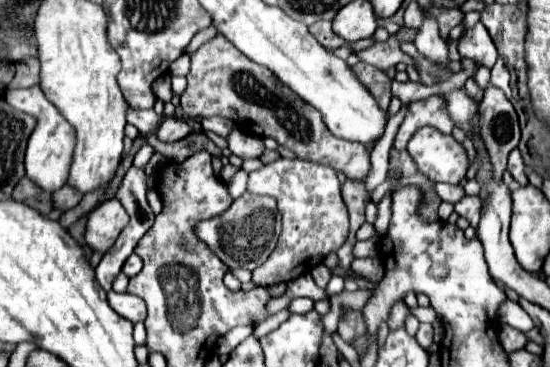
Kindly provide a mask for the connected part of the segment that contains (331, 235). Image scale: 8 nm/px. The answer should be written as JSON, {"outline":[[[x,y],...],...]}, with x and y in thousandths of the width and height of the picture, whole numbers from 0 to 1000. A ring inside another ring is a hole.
{"outline":[[[511,428],[451,471],[451,520],[462,531],[491,531],[505,553],[513,586],[513,635],[498,689],[480,722],[458,738],[458,766],[476,782],[524,771],[571,733],[585,706],[622,673],[633,640],[633,575],[618,531],[611,466],[571,439]]]}

